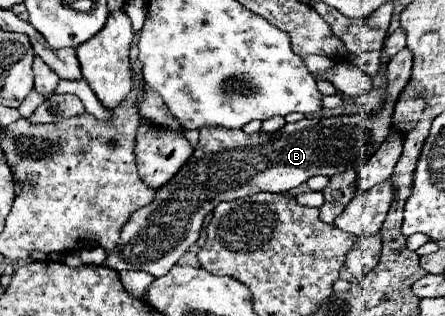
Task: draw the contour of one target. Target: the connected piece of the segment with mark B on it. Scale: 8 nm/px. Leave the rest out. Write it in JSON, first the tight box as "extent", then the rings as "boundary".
{"extent":[104,48,414,276],"boundary":[[[408,48],[390,58],[386,72],[386,106],[374,116],[354,114],[322,120],[304,118],[296,124],[286,124],[272,134],[246,134],[244,130],[222,126],[200,130],[200,142],[192,156],[168,184],[156,190],[156,196],[148,206],[142,206],[132,214],[124,224],[116,254],[110,252],[110,260],[104,264],[114,270],[146,270],[152,276],[168,274],[178,258],[198,240],[206,214],[210,214],[220,202],[246,198],[256,192],[290,192],[316,174],[334,176],[348,168],[360,170],[388,134],[394,102],[410,82],[412,64],[414,56]]]}

